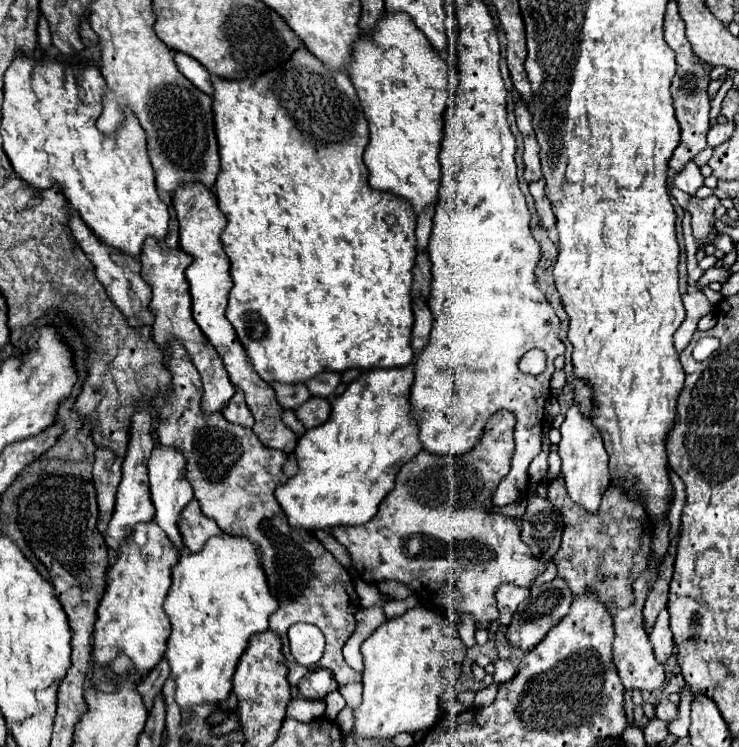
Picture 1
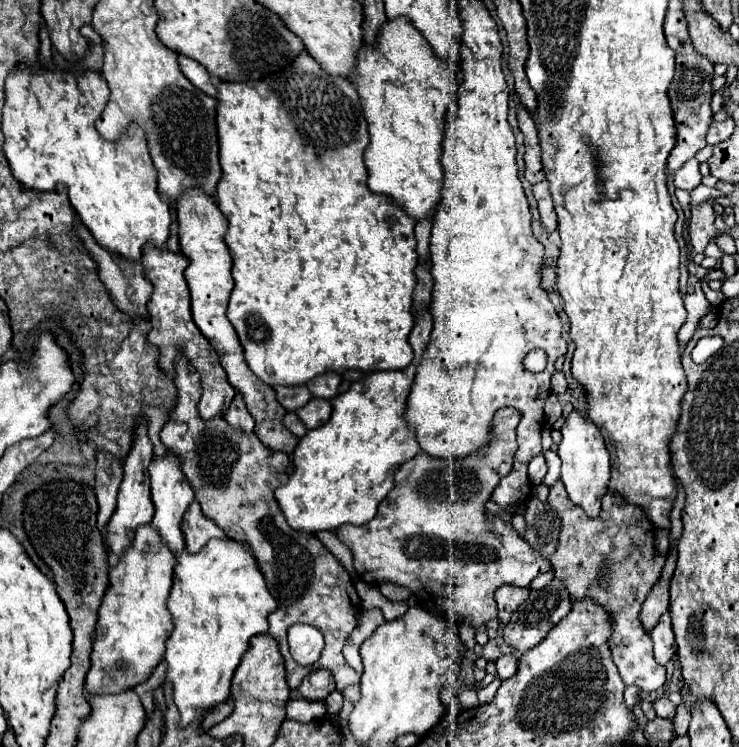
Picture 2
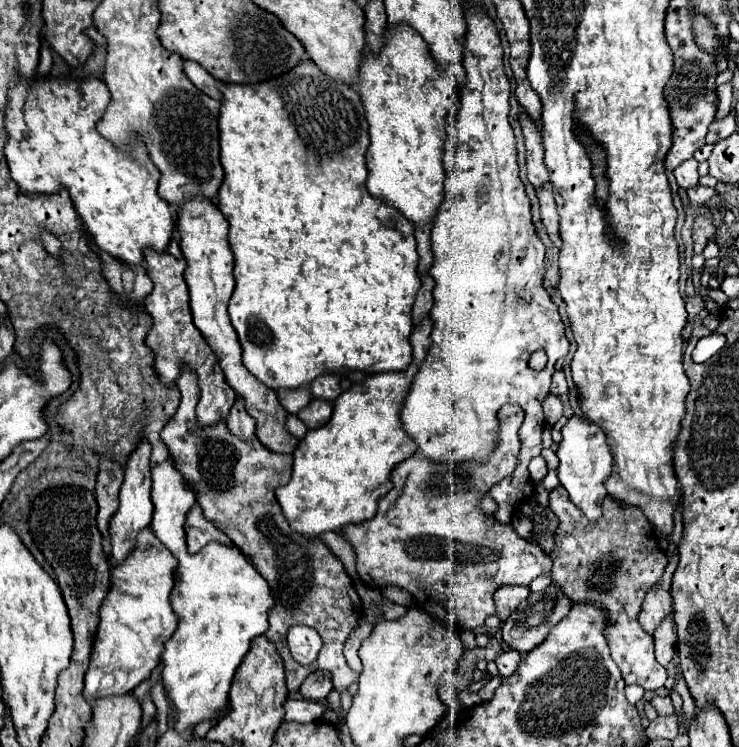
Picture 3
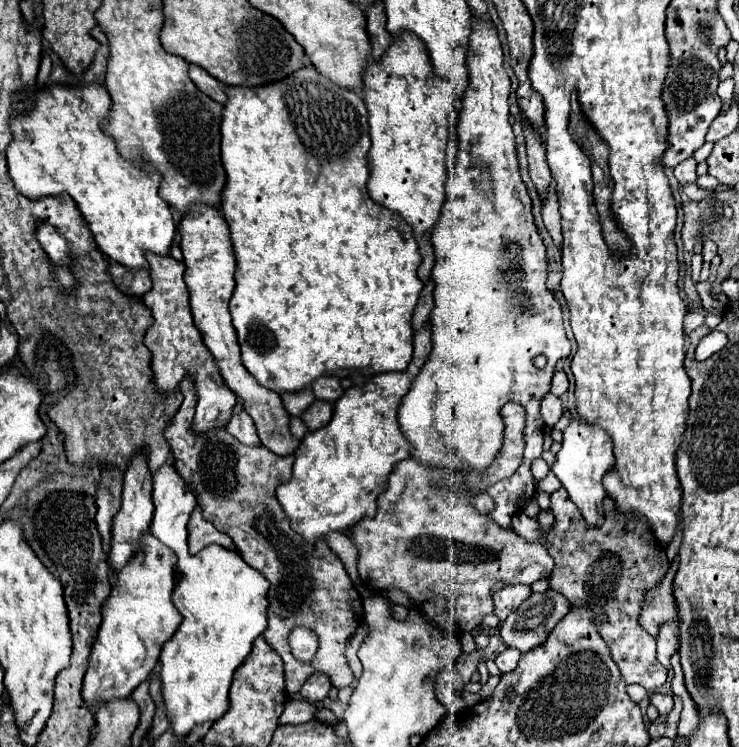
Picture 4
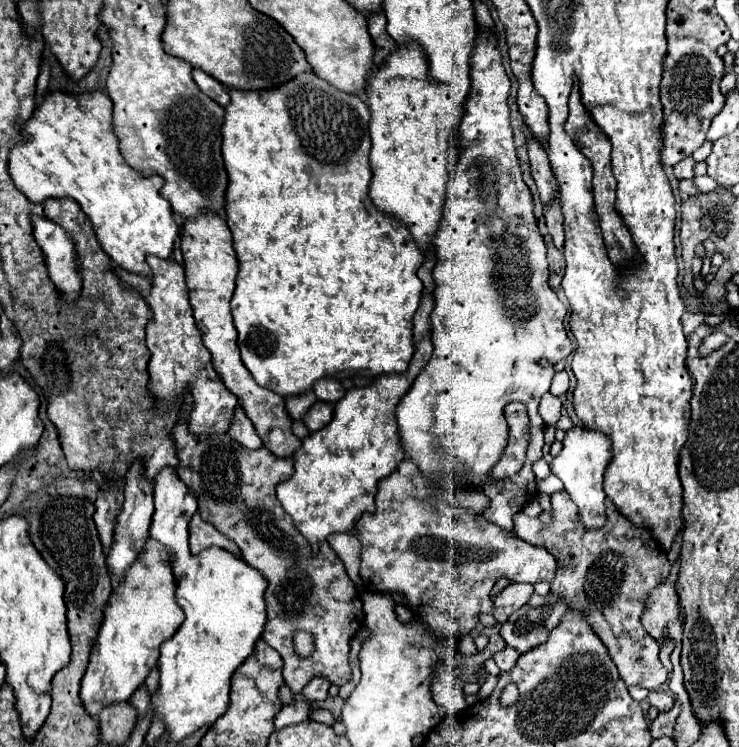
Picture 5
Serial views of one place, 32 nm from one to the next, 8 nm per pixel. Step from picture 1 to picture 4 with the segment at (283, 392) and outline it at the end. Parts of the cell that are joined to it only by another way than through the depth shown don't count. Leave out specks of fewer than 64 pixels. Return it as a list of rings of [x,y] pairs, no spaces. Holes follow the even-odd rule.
[[[308,388],[308,392],[296,392],[296,396],[282,396],[282,400],[284,400],[284,408],[288,410],[288,414],[300,418],[302,412],[304,412],[316,398],[312,396],[312,390]]]

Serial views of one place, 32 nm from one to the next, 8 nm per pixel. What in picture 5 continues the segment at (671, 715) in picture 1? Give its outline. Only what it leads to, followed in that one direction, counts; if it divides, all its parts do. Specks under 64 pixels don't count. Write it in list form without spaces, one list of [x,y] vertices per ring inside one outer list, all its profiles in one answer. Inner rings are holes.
[[[650,692],[650,694],[648,694],[648,700],[650,700],[650,704],[656,706],[660,712],[668,712],[668,710],[672,708],[672,704],[674,704],[672,696],[668,696],[666,692]]]

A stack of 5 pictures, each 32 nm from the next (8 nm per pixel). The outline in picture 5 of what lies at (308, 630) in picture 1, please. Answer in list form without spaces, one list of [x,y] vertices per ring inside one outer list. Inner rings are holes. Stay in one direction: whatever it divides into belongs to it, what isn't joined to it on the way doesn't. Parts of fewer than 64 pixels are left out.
[[[298,632],[296,634],[296,652],[302,654],[302,656],[312,652],[312,636],[308,636],[304,632]]]

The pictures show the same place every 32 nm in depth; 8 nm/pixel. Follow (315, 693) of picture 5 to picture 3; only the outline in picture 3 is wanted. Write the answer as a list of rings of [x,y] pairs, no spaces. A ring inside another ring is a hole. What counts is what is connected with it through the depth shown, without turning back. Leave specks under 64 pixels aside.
[[[312,672],[312,676],[308,676],[300,688],[300,694],[306,700],[314,700],[320,702],[328,696],[328,692],[332,690],[332,678],[324,672]]]

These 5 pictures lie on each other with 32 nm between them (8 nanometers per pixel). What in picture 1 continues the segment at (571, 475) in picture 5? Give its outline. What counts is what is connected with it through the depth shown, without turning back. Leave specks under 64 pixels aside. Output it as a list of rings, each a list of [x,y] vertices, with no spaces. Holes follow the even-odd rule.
[[[576,406],[568,410],[566,420],[560,426],[560,432],[562,432],[562,440],[558,444],[558,456],[562,458],[562,474],[564,474],[568,496],[576,504],[580,504],[588,514],[596,514],[600,508],[602,494],[610,484],[608,452],[604,450],[602,436],[592,424],[592,420],[584,418]]]

